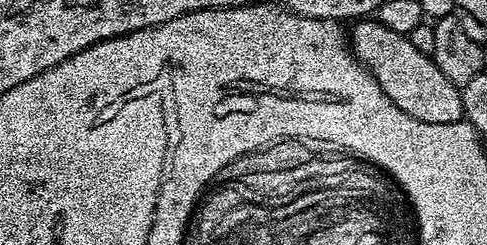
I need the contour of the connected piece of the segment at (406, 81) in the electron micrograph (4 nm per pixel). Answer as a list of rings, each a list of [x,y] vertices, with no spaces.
[[[359,19],[351,27],[352,29],[349,29],[351,52],[371,72],[373,79],[381,83],[381,91],[385,91],[385,95],[389,95],[389,99],[393,99],[393,103],[397,103],[397,107],[405,111],[405,115],[413,115],[413,119],[421,119],[425,123],[457,123],[464,120],[460,86],[449,83],[449,79],[441,75],[441,71],[435,66],[430,56],[417,51],[417,47],[413,47],[408,34],[389,31],[389,27],[385,27],[377,19]]]

